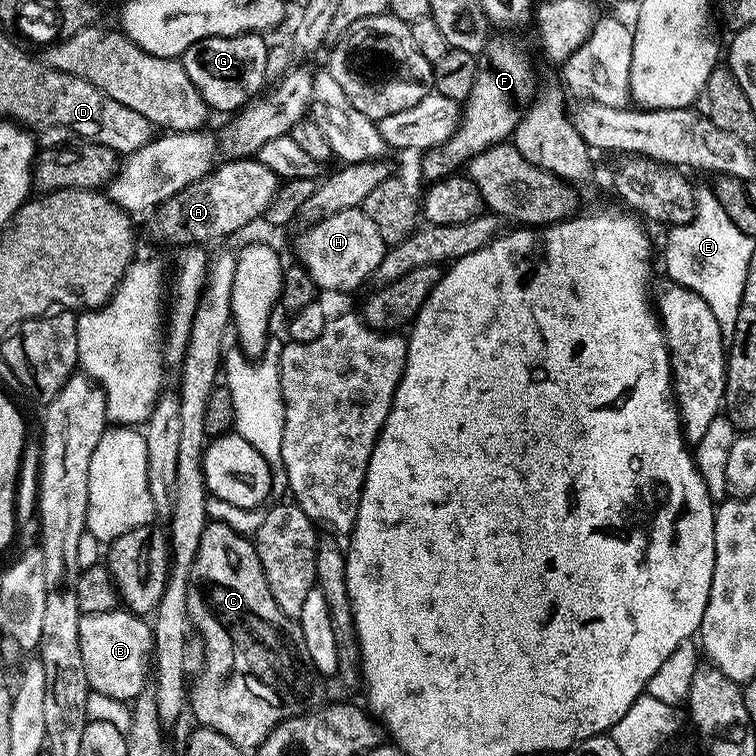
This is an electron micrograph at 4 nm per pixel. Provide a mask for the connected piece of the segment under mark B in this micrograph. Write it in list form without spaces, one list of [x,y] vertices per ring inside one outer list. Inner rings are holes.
[[[127,610],[81,615],[78,646],[82,646],[82,662],[86,665],[86,682],[91,691],[132,702],[149,683],[154,637],[153,625],[145,617]]]

